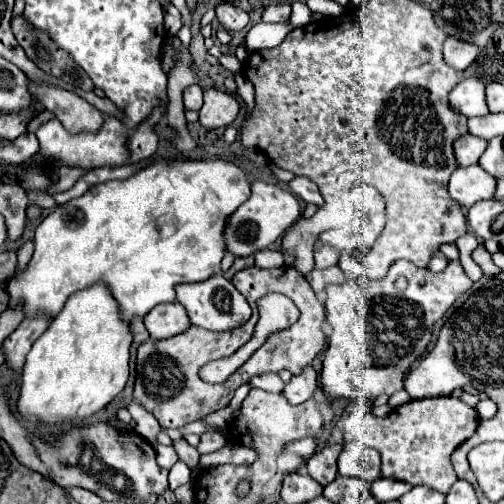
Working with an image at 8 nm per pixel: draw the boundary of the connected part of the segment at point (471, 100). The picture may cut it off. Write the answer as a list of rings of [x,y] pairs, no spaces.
[[[465,78],[461,80],[451,92],[449,92],[449,104],[459,114],[471,118],[471,116],[487,116],[487,103],[485,97],[485,85],[477,78]]]

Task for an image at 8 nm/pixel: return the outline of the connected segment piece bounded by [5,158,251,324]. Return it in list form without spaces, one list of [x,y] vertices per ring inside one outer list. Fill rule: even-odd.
[[[173,158],[171,164],[151,164],[149,168],[139,170],[137,174],[133,174],[127,180],[111,180],[111,182],[95,184],[83,196],[79,196],[75,200],[69,200],[63,206],[57,206],[55,212],[45,216],[43,222],[37,226],[35,238],[33,238],[35,240],[35,252],[33,252],[27,268],[21,270],[21,272],[15,272],[5,282],[5,292],[9,296],[9,306],[7,308],[13,310],[13,308],[17,308],[21,304],[25,318],[35,318],[37,314],[47,314],[49,318],[55,318],[61,312],[65,300],[73,292],[77,292],[81,288],[89,288],[91,284],[103,282],[105,288],[115,298],[115,302],[119,304],[121,320],[125,324],[131,324],[133,316],[143,318],[153,306],[157,306],[161,302],[173,302],[175,300],[175,284],[181,284],[181,282],[201,282],[201,280],[207,280],[209,276],[213,276],[215,272],[219,272],[219,264],[221,264],[221,258],[225,254],[225,248],[221,244],[221,232],[223,232],[225,220],[227,220],[227,216],[231,212],[235,212],[235,208],[241,202],[245,202],[249,198],[249,194],[251,194],[251,190],[249,190],[249,178],[245,176],[243,168],[239,168],[233,162],[225,162],[225,160],[177,160],[177,158]]]

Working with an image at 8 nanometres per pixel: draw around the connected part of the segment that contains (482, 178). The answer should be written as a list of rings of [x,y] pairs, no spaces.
[[[479,164],[475,166],[459,166],[449,180],[449,194],[463,208],[471,208],[479,200],[487,200],[495,196],[497,180],[487,174]]]

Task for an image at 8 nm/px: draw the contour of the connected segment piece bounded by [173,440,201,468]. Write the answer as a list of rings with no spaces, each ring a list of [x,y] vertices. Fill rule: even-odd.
[[[185,440],[173,442],[173,446],[175,446],[175,450],[177,450],[179,458],[181,458],[183,462],[187,462],[187,466],[189,466],[189,468],[195,468],[195,466],[199,464],[199,458],[201,458],[201,454],[197,452],[197,448],[191,448],[191,446],[189,446]]]

